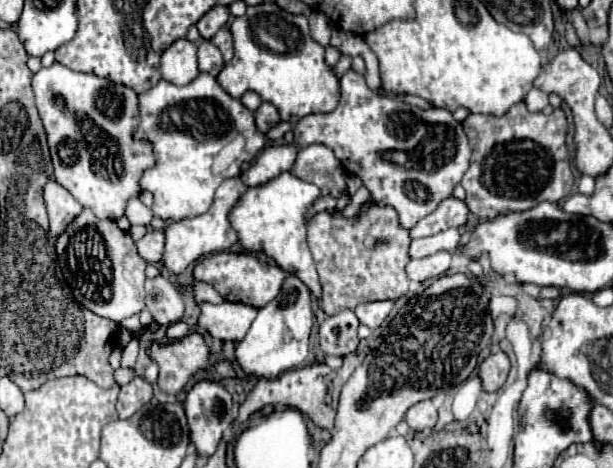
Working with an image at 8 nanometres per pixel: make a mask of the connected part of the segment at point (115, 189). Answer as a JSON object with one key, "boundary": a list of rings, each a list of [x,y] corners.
{"boundary":[[[57,62],[33,76],[33,92],[45,126],[55,180],[99,218],[121,218],[125,202],[139,194],[141,174],[155,164],[151,144],[133,140],[137,94],[123,84],[69,70]]]}

